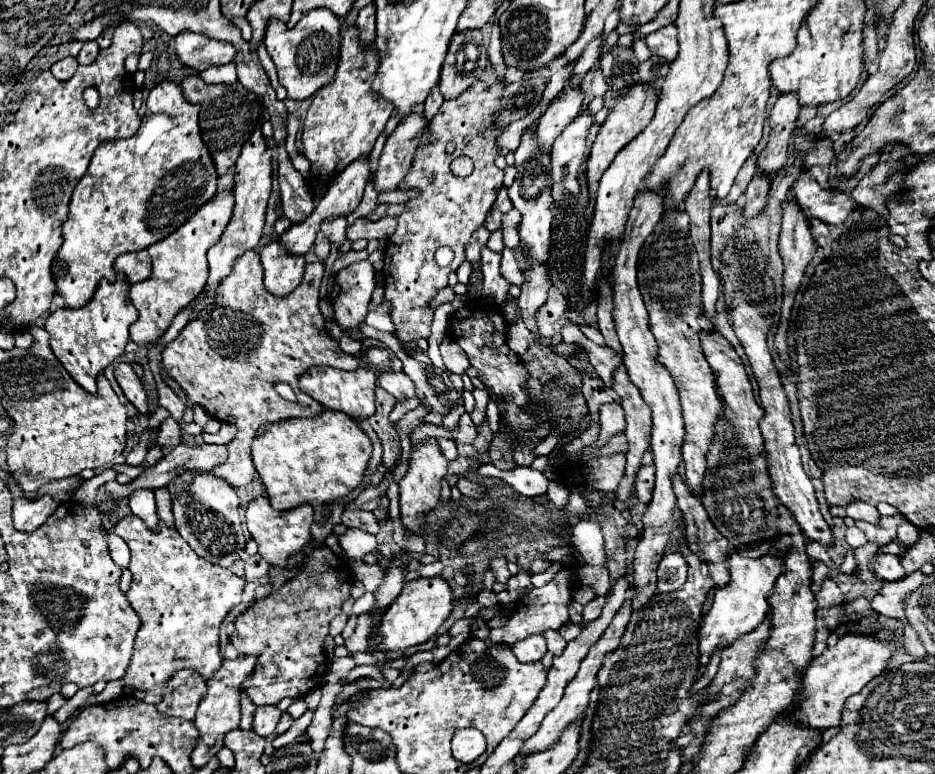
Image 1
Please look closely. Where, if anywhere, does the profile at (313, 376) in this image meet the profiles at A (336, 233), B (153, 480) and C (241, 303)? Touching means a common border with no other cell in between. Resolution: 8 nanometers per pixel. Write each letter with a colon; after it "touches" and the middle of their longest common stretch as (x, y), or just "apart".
A: apart
B: apart
C: touches (321, 365)

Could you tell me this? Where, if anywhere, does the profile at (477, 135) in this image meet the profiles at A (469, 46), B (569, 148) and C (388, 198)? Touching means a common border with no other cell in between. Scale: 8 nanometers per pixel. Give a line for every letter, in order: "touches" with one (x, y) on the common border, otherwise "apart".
A: touches (469, 85)
B: apart
C: touches (409, 190)

